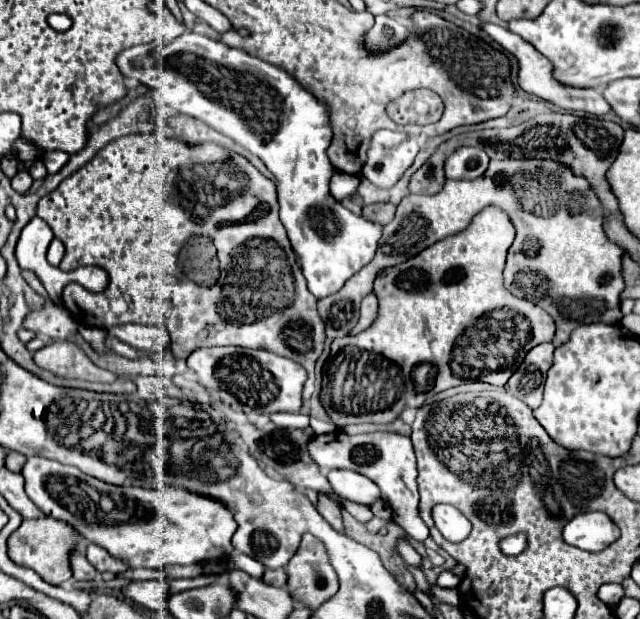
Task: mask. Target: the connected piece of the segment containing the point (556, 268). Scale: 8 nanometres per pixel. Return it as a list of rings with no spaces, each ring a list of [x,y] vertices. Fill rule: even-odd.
[[[506,159],[490,161],[486,173],[474,181],[448,179],[438,195],[404,197],[396,209],[396,217],[382,229],[374,259],[360,273],[350,277],[336,295],[318,301],[318,313],[326,325],[326,337],[346,337],[356,323],[358,327],[354,333],[372,325],[372,319],[376,317],[376,301],[370,301],[374,299],[370,291],[376,275],[386,267],[408,261],[434,245],[434,241],[464,231],[472,217],[488,205],[500,207],[516,227],[516,241],[510,245],[506,257],[504,287],[516,297],[552,313],[558,325],[556,339],[552,341],[556,347],[562,345],[578,325],[596,321],[620,323],[622,249],[606,239],[602,229],[602,209],[590,185],[554,161]]]

